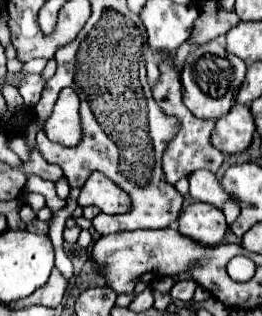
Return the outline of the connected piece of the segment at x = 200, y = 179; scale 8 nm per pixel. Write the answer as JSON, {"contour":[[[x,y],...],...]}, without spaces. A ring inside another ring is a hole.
{"contour":[[[196,170],[194,174],[190,174],[188,180],[190,180],[190,196],[196,202],[206,202],[216,208],[222,208],[226,202],[238,204],[238,200],[222,188],[220,180],[210,170]]]}

